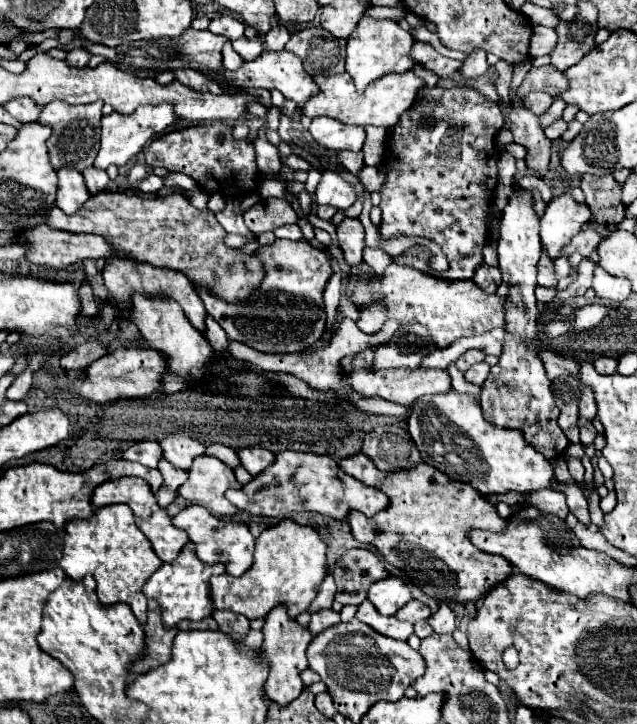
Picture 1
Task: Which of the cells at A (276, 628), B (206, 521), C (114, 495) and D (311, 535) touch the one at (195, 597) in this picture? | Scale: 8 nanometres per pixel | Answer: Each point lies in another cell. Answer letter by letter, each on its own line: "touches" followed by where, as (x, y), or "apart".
A: apart
B: touches (205, 562)
C: touches (177, 554)
D: touches (209, 588)

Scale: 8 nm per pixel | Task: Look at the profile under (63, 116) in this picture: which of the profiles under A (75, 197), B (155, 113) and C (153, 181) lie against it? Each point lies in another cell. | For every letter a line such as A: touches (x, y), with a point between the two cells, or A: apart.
A: touches (70, 167)
B: touches (99, 141)
C: apart

